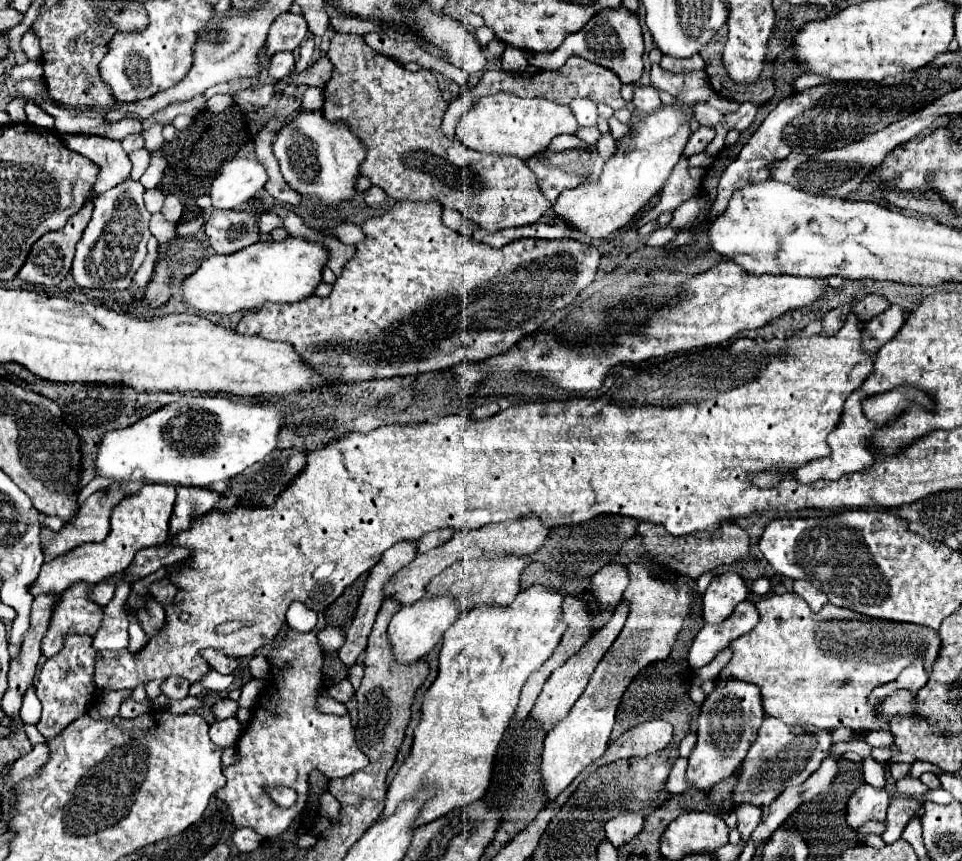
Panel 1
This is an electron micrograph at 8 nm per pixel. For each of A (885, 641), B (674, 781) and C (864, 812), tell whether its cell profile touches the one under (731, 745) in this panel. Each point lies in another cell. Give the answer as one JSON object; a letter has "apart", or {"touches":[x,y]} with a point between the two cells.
{"A":{"touches":[752,684]},"B":{"touches":[685,773]},"C":"apart"}

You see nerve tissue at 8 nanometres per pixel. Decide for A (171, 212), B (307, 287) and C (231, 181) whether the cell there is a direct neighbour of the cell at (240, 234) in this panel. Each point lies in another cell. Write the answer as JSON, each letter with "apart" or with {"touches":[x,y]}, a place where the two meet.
{"A":"apart","B":{"touches":[238,250]},"C":{"touches":[225,208]}}

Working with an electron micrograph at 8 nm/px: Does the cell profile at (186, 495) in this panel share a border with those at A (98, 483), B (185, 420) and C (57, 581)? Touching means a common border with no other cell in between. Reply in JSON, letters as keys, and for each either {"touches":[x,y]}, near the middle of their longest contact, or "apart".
{"A":"apart","B":{"touches":[190,486]},"C":{"touches":[172,512]}}

